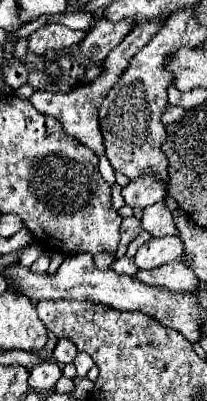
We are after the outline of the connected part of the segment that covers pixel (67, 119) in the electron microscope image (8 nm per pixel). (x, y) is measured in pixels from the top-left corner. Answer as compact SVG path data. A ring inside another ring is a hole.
M154 21L154 23L142 23L142 25L136 25L126 37L124 41L112 49L108 53L108 57L100 63L100 69L102 73L90 81L90 83L84 83L80 85L80 89L74 89L72 93L48 93L48 91L34 91L30 101L32 105L44 113L44 115L50 115L50 117L56 117L64 131L70 133L74 139L82 141L82 145L86 145L88 149L92 149L96 153L96 157L102 157L104 155L104 139L102 139L102 131L100 131L100 123L98 123L98 109L102 105L102 99L108 95L108 91L120 81L120 75L126 71L126 67L130 65L130 59L156 35L156 31L160 29L160 21Z

